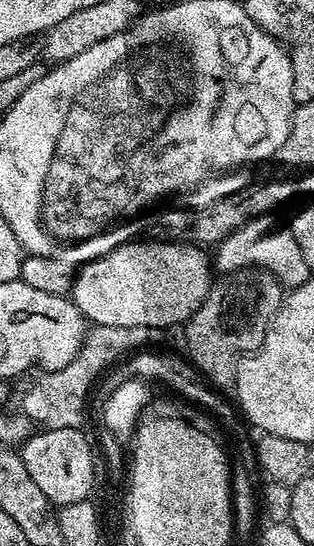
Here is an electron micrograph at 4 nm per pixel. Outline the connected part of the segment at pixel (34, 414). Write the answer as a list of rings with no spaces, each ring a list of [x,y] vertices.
[[[102,326],[89,327],[84,333],[84,341],[66,366],[62,370],[44,372],[41,380],[24,396],[23,415],[33,425],[41,429],[46,428],[80,428],[80,419],[84,416],[84,407],[88,404],[88,391],[92,383],[111,366],[115,360],[123,361],[129,354],[137,350],[156,346],[162,336],[161,329],[146,326]]]

